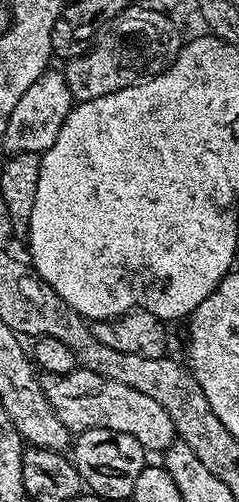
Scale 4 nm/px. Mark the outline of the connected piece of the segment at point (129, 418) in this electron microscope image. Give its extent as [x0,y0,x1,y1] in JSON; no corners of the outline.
[40,368,176,452]

